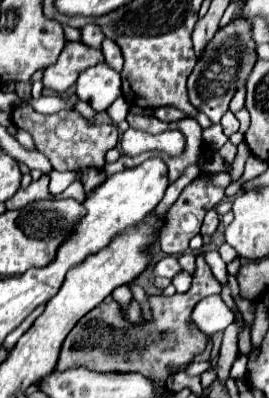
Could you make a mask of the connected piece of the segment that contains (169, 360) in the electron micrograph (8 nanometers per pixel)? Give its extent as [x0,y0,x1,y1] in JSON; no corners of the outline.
[57,256,223,378]

